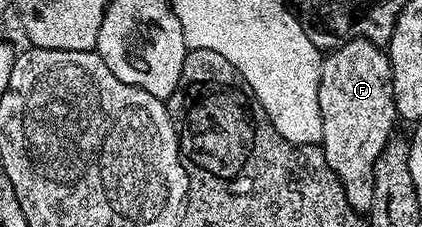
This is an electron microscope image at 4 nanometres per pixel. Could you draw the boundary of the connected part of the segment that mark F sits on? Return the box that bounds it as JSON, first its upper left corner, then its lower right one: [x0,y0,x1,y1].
[317,41,397,210]

